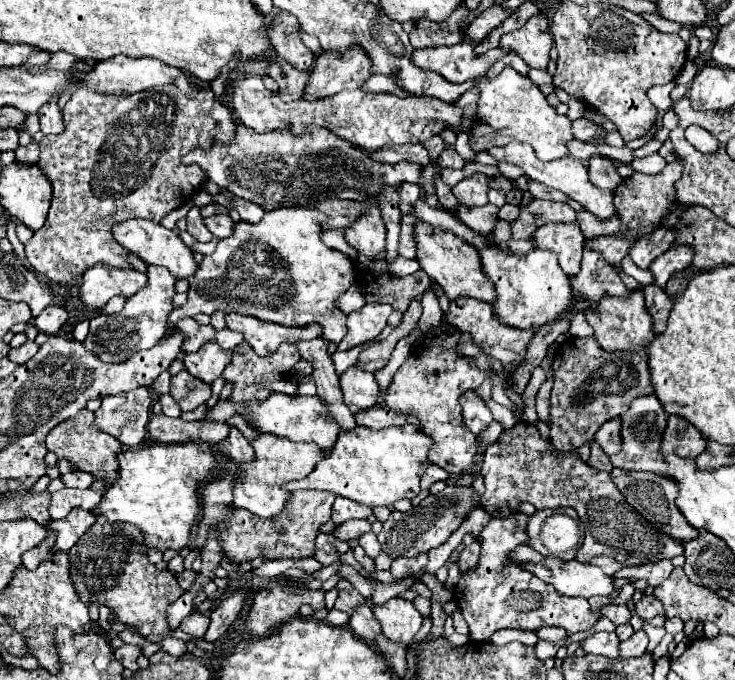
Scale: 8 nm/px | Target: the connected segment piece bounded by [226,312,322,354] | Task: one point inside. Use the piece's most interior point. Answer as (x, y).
(265, 337)

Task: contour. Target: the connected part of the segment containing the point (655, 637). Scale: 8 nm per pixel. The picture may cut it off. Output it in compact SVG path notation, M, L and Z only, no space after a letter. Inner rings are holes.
M642 624L642 630L646 630L646 636L650 638L650 644L648 644L648 652L652 652L656 648L656 644L662 640L662 636L666 634L664 628L656 628L652 624Z

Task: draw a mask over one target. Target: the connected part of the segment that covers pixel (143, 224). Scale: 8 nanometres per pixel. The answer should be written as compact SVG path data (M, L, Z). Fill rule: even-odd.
M132 218L132 220L126 220L126 222L114 224L110 228L110 232L112 232L112 238L120 246L124 246L126 250L140 256L146 264L168 268L170 274L174 274L176 278L190 278L190 276L194 276L194 270L198 268L198 264L194 262L192 250L188 246L184 246L184 242L178 238L178 234L174 234L172 230L168 230L168 228L164 228L164 226L156 224L156 222Z

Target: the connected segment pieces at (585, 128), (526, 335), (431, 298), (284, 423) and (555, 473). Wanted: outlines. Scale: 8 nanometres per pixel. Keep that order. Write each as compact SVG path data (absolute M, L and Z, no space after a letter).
M578 118L576 122L572 122L572 134L576 140L588 140L592 136L604 136L604 130L588 118Z
M456 298L454 302L450 302L450 308L446 312L446 324L454 326L458 332L470 334L472 342L476 346L480 346L480 350L496 360L502 362L506 372L512 372L526 356L526 346L532 340L534 332L528 330L514 330L512 326L502 326L494 316L492 310L486 302L474 300L474 298Z
M432 281L431 286L424 292L421 300L423 312L418 325L423 334L428 334L442 323L443 311L435 296L434 284L435 282Z
M270 394L264 402L248 402L246 406L234 406L232 402L216 404L212 410L208 410L206 422L226 422L234 414L252 414L252 426L258 432L272 432L278 436L286 436L296 442L314 442L322 450L330 450L340 434L340 426L330 416L324 400L318 396L286 396L286 394Z
M518 422L514 428L504 430L500 440L486 448L484 462L482 462L482 476L484 476L486 490L480 496L480 506L492 518L508 518L510 512L516 512L518 506L524 502L530 502L536 510L560 508L560 506L574 508L578 512L578 518L582 522L586 522L584 542L576 552L578 562L590 562L594 556L610 556L610 558L622 562L622 566L638 566L638 564L646 564L646 562L674 558L674 556L682 554L682 550L684 550L684 546L680 542L674 542L672 538L666 538L666 534L660 534L658 530L654 530L654 526L650 526L630 504L626 504L624 496L614 486L610 472L594 470L592 466L582 462L576 452L558 454L558 452L550 450L546 440L540 436L540 432L526 422Z

